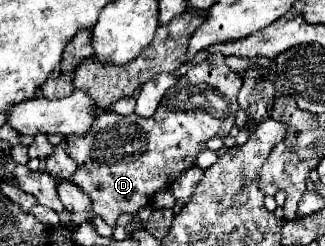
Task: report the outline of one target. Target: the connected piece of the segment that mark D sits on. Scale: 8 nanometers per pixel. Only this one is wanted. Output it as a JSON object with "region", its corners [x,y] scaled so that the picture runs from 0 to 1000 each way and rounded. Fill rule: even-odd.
{"region":[[[652,220],[646,244],[615,252],[609,268],[585,276],[585,301],[560,309],[542,350],[529,350],[474,472],[425,480],[412,463],[369,472],[357,455],[314,455],[295,496],[283,504],[271,553],[209,553],[203,561],[203,618],[215,642],[240,659],[240,691],[228,707],[228,748],[246,756],[289,821],[283,854],[308,878],[326,911],[357,919],[357,894],[375,862],[425,862],[437,837],[468,821],[468,797],[517,764],[560,691],[597,675],[609,618],[634,602],[634,577],[658,553],[695,561],[720,512],[720,480],[732,463],[732,374],[745,358],[745,309],[689,252],[683,220]]]}

